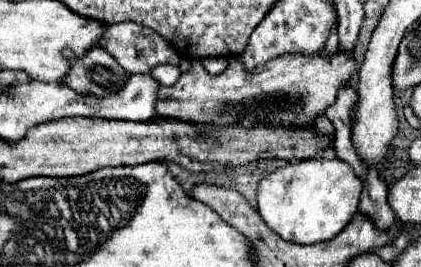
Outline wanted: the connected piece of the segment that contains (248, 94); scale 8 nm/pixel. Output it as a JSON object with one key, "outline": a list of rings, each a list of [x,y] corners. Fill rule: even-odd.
{"outline":[[[324,52],[318,56],[300,56],[300,54],[284,54],[278,56],[264,66],[258,66],[252,74],[246,74],[240,60],[232,60],[224,74],[212,76],[204,70],[202,62],[198,58],[190,60],[190,70],[186,70],[178,82],[170,88],[162,86],[158,92],[158,104],[156,114],[162,118],[182,118],[192,122],[216,122],[216,124],[242,124],[242,126],[254,126],[256,122],[274,122],[274,124],[292,124],[292,126],[312,126],[314,118],[322,114],[336,98],[336,90],[342,82],[348,82],[356,70],[354,54],[334,54],[332,58],[326,58]]]}

